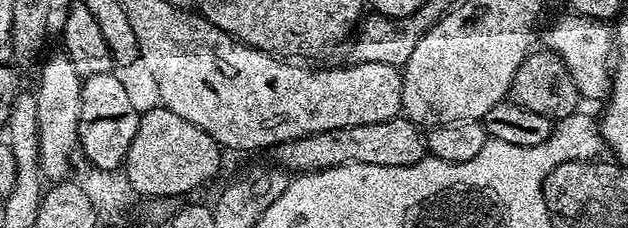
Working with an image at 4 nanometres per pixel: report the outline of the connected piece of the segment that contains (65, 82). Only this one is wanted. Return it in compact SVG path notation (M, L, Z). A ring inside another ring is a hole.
M57 50L42 66L42 81L36 87L36 116L39 118L39 166L43 177L50 182L62 182L70 172L72 150L78 145L80 122L80 90L83 77L72 66L65 51Z

